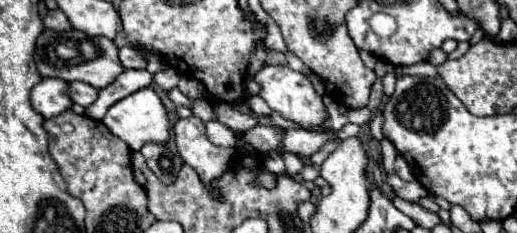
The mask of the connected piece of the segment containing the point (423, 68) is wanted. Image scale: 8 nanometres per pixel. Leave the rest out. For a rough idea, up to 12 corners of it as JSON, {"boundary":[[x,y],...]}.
{"boundary":[[430,62],[412,66],[398,66],[396,72],[402,76],[416,74],[434,78],[438,72]]}

